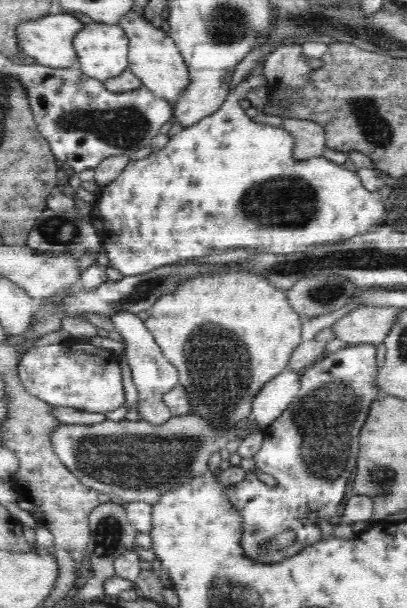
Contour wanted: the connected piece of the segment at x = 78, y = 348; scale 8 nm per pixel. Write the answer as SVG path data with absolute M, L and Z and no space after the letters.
M68 339L51 346L23 347L17 370L26 391L49 405L106 415L121 409L126 401L118 364L119 359L113 352Z

